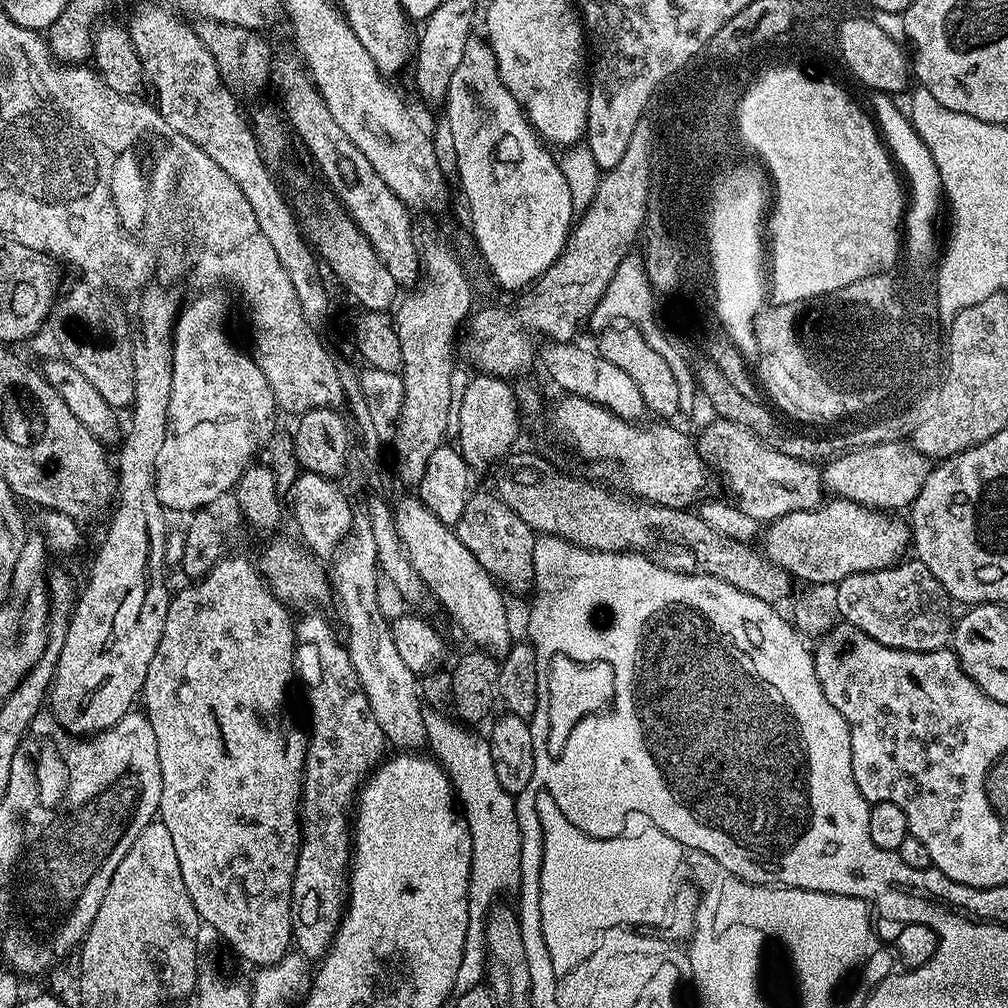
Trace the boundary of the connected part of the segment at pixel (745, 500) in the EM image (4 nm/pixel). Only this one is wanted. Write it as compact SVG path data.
M719 418L713 419L712 422L713 424L705 426L700 440L698 436L700 457L709 466L714 465L723 487L725 484L732 491L731 499L737 508L756 520L771 522L782 518L783 515L792 514L794 511L806 511L820 507L825 499L826 489L821 480L821 469L815 463L805 459L790 458L790 454L782 454L771 443L765 442L759 436L751 435L748 429L741 424Z

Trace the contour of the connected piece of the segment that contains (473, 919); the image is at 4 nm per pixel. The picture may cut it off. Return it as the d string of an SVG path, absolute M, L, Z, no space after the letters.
M428 706L423 709L422 722L425 723L426 748L435 759L440 761L444 773L452 783L452 791L458 801L459 811L470 830L470 846L472 847L472 869L468 879L468 929L466 930L466 946L462 950L462 963L458 966L458 974L454 977L455 997L466 994L470 989L481 987L486 976L488 950L484 947L484 923L492 912L495 901L503 892L515 893L520 886L520 867L522 866L522 838L518 834L518 818L516 817L516 796L502 790L502 782L498 782L498 774L494 774L494 758L490 758L490 746L483 735L474 736L451 715L443 716L443 711Z

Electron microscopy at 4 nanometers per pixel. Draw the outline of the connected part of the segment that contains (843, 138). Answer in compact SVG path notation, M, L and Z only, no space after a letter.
M800 66L769 67L751 81L753 84L744 93L739 93L740 101L734 104L734 132L740 135L741 142L768 167L766 172L770 177L770 188L773 193L776 191L776 205L771 205L770 219L766 224L766 232L770 237L770 300L773 305L792 303L800 306L813 298L835 294L840 288L850 286L850 282L858 282L858 278L866 278L875 272L887 273L888 267L895 262L896 255L900 256L902 252L902 221L905 215L906 192L903 187L900 189L902 180L898 175L897 165L885 147L873 117L859 104L860 109L834 81L828 78L814 80L812 77L804 80L804 73L805 69Z

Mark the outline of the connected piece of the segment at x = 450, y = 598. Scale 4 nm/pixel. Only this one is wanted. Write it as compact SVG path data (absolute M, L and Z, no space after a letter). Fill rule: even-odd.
M419 495L404 496L394 504L394 517L398 538L408 555L410 566L418 572L418 578L426 582L428 595L448 611L448 616L464 631L469 645L496 658L503 658L514 643L512 628L508 625L508 608L504 605L501 589L488 572L462 546L455 531L449 525L438 522L430 510L420 501Z

